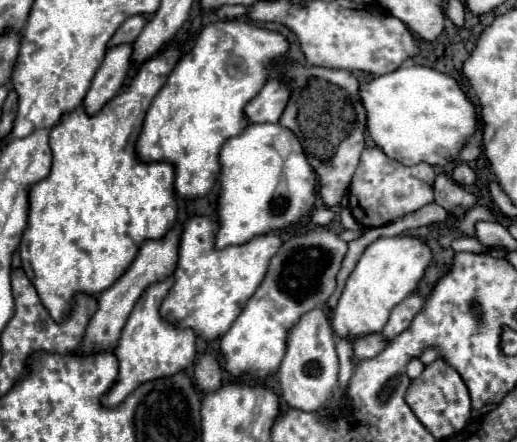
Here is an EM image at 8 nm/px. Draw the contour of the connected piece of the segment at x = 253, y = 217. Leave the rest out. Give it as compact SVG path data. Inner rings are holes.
M250 124L242 134L230 138L220 152L220 200L218 218L220 230L216 234L216 248L226 248L232 244L244 244L258 234L268 234L278 228L286 228L298 222L302 216L310 214L316 200L318 181L316 174L300 146L294 132L280 124Z

